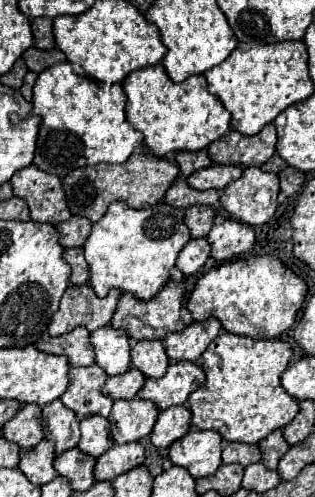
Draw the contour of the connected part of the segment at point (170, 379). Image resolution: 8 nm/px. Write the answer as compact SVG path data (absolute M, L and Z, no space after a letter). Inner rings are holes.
M172 362L162 378L146 378L146 384L136 394L138 398L152 400L156 406L170 408L186 404L188 396L204 384L204 370L194 362Z

